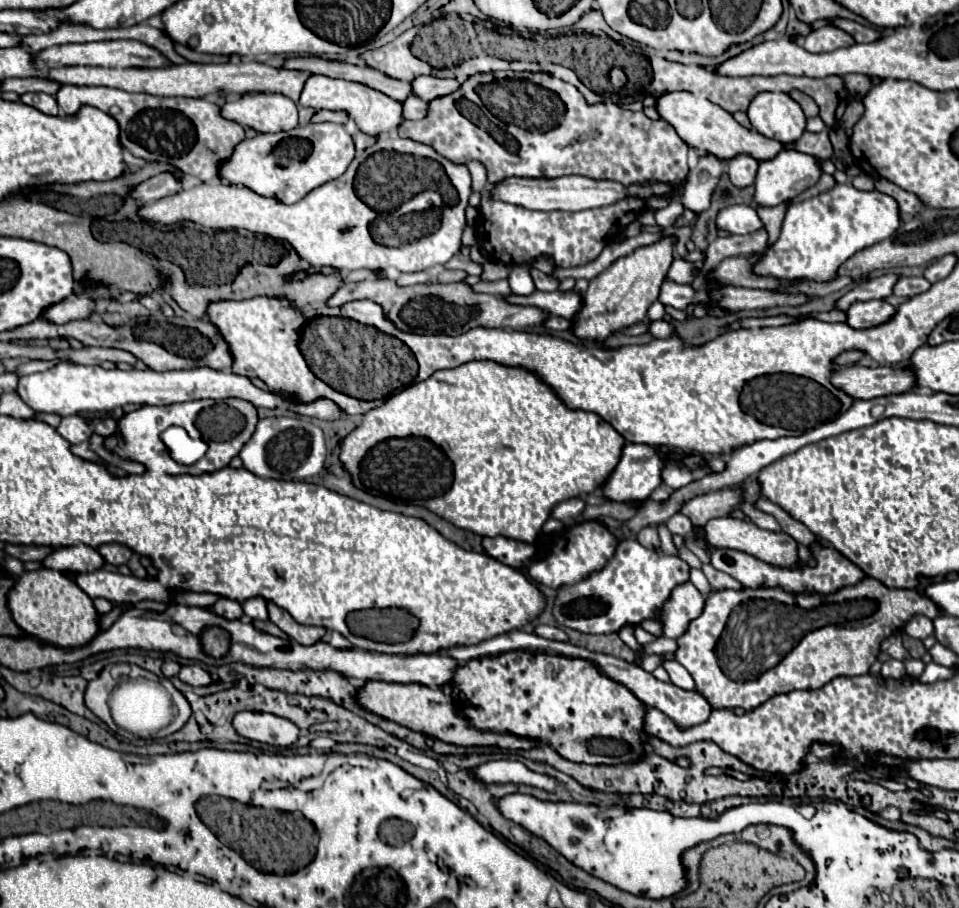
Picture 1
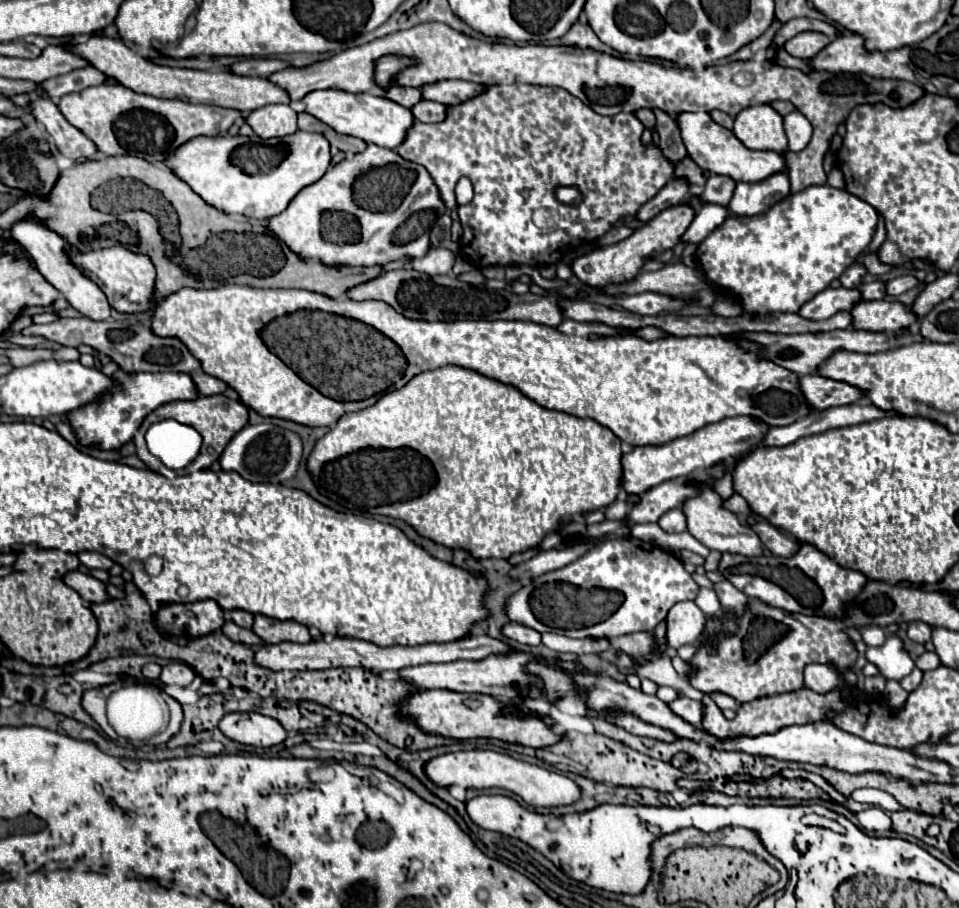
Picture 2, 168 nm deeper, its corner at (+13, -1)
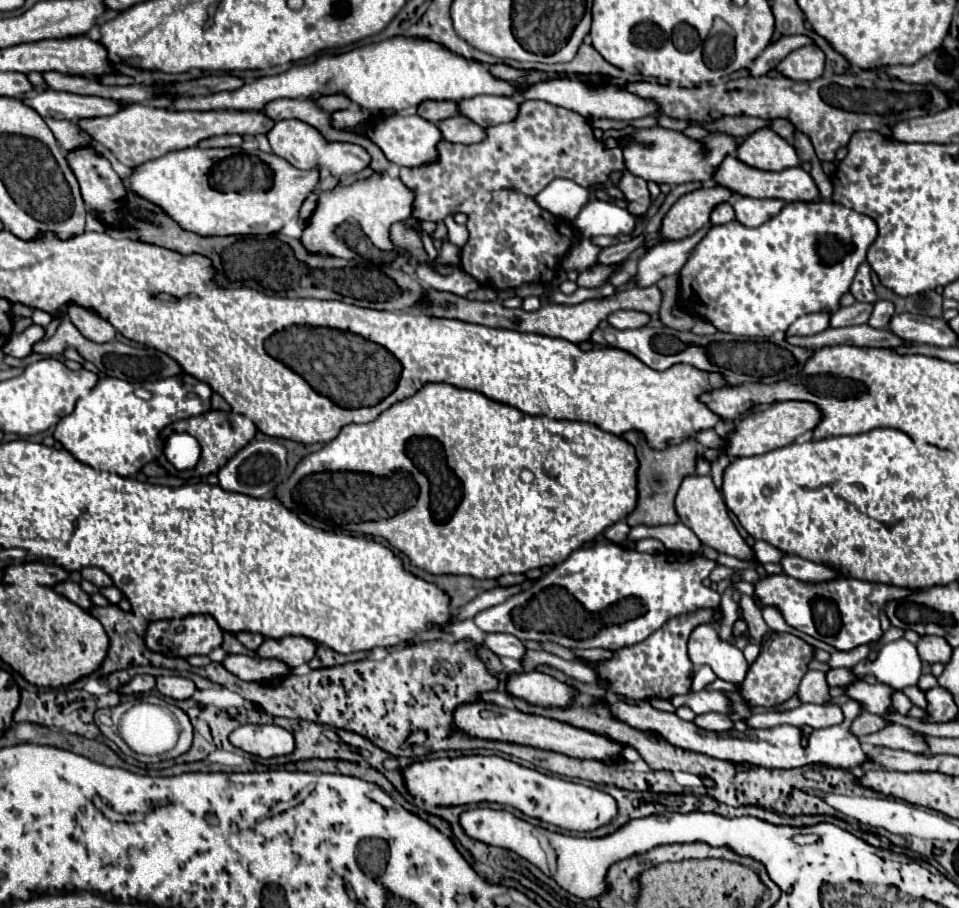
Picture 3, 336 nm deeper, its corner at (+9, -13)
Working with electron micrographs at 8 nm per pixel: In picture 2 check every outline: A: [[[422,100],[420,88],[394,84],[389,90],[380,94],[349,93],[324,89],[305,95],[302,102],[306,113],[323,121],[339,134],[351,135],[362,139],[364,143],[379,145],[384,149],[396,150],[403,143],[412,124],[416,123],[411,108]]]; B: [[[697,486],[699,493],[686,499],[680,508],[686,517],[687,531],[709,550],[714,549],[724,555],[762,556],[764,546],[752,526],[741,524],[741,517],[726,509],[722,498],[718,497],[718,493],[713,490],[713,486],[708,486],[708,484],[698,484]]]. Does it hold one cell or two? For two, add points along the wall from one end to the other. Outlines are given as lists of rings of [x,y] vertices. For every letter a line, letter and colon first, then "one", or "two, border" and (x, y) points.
A: two, border (379, 94), (395, 101), (410, 109)
B: one

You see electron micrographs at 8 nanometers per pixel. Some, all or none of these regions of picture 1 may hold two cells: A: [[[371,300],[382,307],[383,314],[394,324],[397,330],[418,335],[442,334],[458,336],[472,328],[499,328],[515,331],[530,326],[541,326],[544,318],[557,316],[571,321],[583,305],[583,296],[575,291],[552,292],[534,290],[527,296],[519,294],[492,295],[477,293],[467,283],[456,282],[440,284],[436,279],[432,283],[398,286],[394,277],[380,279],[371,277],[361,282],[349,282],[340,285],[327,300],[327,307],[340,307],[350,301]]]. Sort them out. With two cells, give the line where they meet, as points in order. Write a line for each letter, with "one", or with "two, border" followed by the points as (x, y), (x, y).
A: two, border (502, 297), (517, 305), (531, 305), (542, 309), (547, 314)

